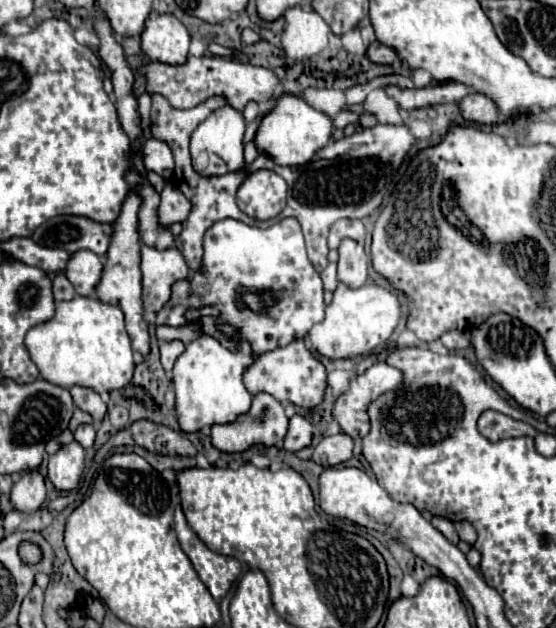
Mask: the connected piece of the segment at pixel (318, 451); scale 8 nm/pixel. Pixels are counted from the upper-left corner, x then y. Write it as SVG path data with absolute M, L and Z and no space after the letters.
M344 432L324 438L314 448L314 456L312 456L312 460L316 464L322 464L324 468L338 466L338 464L342 464L342 462L346 462L350 458L352 458L352 438L348 434L344 434Z

